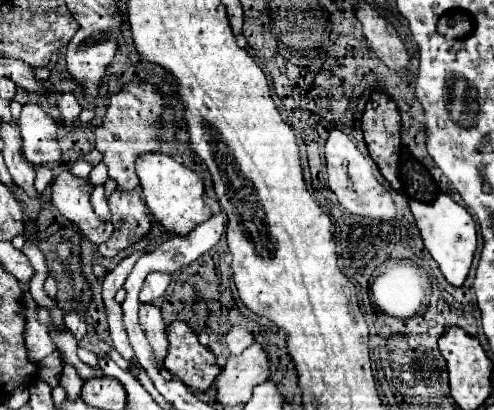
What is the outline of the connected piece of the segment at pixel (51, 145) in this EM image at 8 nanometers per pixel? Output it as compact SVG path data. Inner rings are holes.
M24 104L18 118L22 132L22 154L30 164L52 164L60 160L56 122L36 104Z

